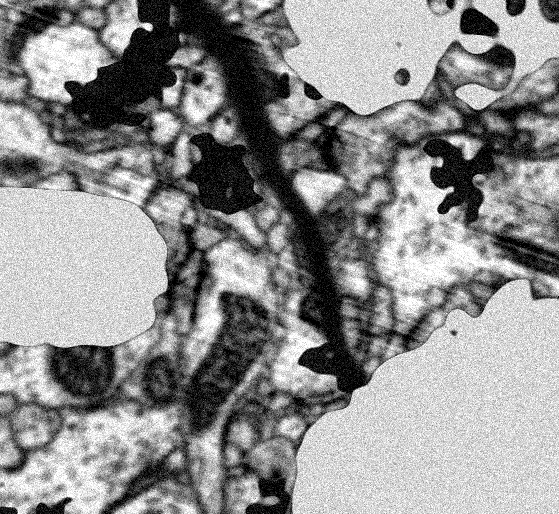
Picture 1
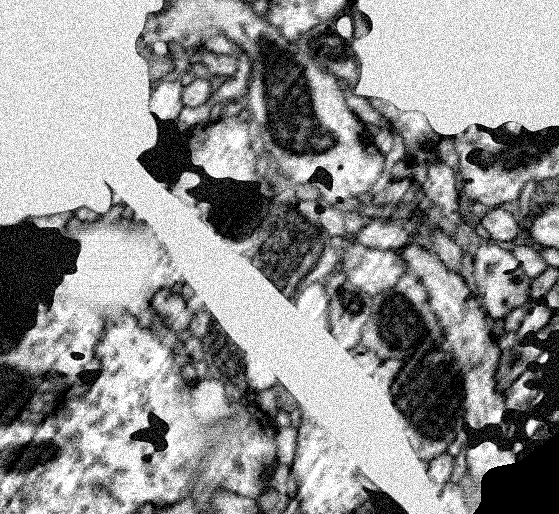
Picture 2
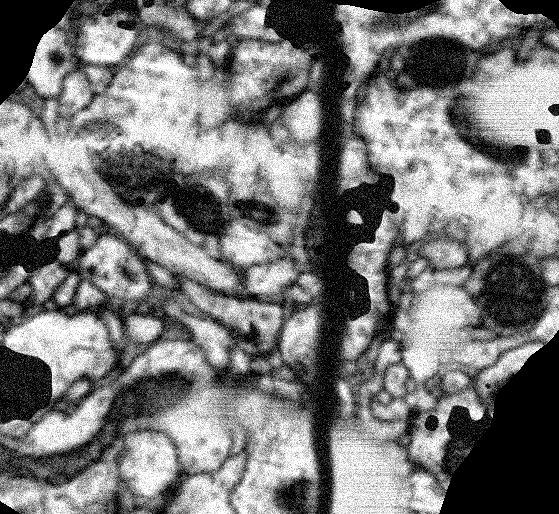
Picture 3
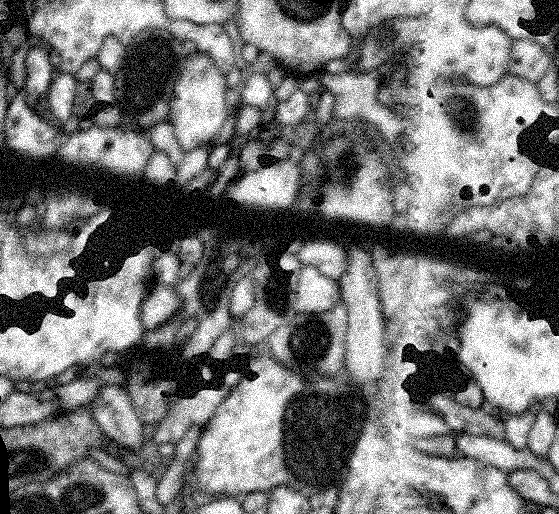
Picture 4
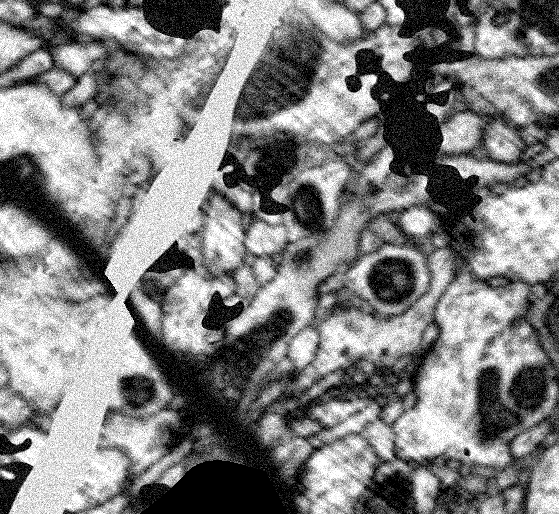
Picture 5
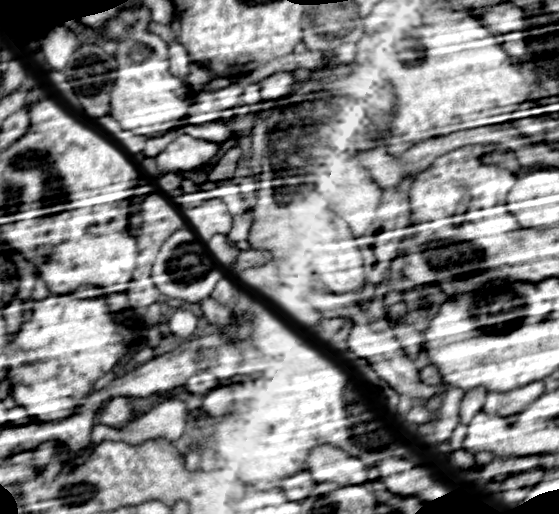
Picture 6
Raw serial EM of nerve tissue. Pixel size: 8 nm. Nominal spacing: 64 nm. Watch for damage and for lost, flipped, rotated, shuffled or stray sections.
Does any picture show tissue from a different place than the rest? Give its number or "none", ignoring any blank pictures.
none

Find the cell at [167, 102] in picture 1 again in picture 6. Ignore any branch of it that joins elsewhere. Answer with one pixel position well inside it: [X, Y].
[471, 401]

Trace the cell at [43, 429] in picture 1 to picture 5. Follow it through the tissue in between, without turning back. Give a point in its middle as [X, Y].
[0, 404]

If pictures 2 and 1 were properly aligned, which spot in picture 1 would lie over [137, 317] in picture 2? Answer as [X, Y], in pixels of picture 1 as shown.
[386, 307]

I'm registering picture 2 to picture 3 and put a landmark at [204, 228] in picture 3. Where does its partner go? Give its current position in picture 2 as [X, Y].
[399, 295]

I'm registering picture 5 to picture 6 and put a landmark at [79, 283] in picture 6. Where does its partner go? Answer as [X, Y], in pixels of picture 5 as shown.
[497, 290]

